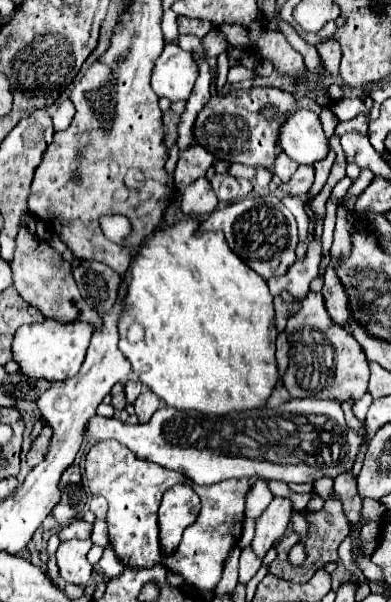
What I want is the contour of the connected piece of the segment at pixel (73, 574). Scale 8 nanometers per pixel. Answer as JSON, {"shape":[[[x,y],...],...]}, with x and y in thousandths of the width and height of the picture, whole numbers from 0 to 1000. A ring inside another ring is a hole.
{"shape":[[[171,897],[156,900],[146,914],[146,940],[156,950],[156,960],[166,967],[223,973],[233,960],[233,937],[223,930],[223,917],[233,910],[233,897]]]}

